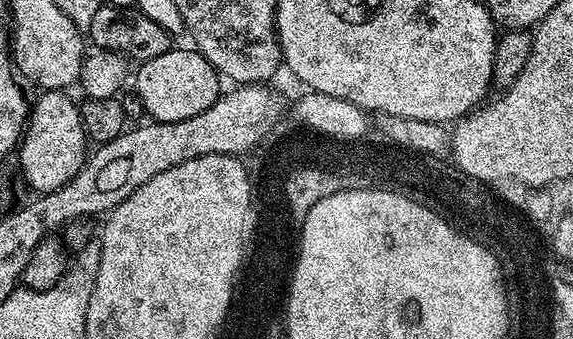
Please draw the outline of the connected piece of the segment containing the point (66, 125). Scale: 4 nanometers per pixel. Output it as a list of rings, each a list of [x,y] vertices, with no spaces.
[[[66,90],[43,91],[42,97],[35,104],[33,101],[32,107],[29,109],[26,131],[22,133],[22,139],[16,149],[16,161],[18,160],[18,168],[22,171],[27,186],[35,188],[35,193],[45,194],[64,187],[81,170],[82,165],[88,159],[88,148],[86,152],[88,137],[82,125],[82,114],[79,105],[70,101],[70,94]]]

